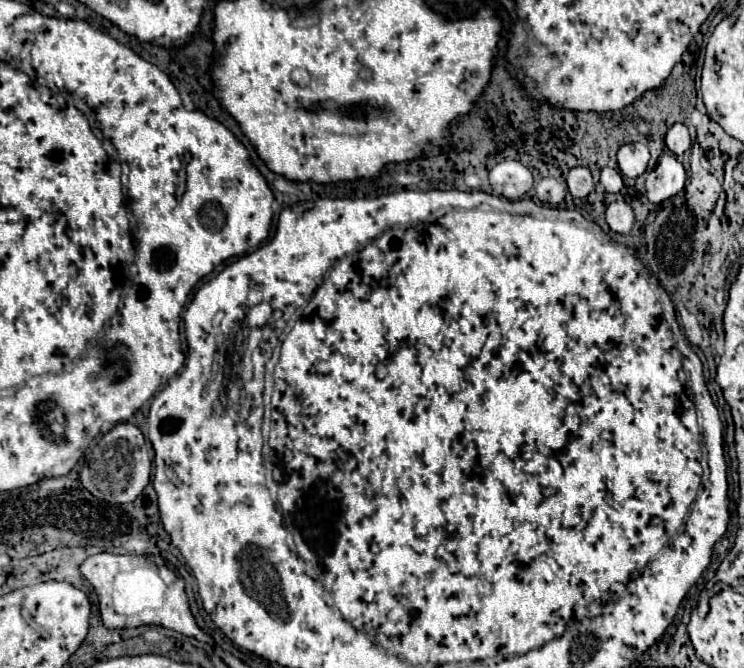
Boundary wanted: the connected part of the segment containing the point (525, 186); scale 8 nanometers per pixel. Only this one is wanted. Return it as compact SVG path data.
M501 161L489 171L491 189L505 199L519 199L533 187L533 175L519 161Z

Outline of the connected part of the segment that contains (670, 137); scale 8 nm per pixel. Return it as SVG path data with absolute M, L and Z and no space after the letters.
M675 123L665 135L665 143L677 157L683 155L685 151L689 151L691 149L691 137L689 137L687 127L683 123Z

